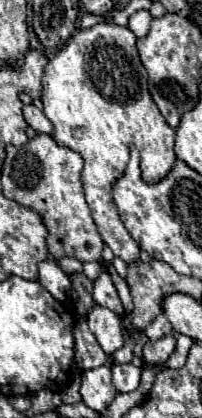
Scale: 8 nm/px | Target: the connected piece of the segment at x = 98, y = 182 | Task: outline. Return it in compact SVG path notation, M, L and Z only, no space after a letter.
M106 22L78 30L64 50L50 58L42 86L44 114L54 124L52 138L58 146L66 146L84 158L82 186L102 242L126 264L138 264L140 246L118 216L112 188L126 170L130 146L140 152L142 180L146 184L160 182L176 162L176 132L166 124L148 92L148 74L140 62L134 32Z

